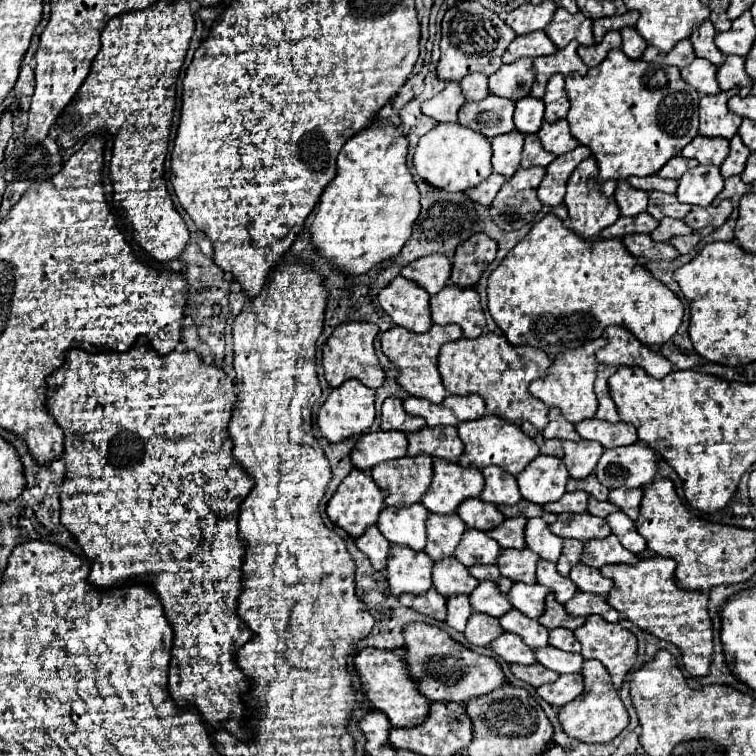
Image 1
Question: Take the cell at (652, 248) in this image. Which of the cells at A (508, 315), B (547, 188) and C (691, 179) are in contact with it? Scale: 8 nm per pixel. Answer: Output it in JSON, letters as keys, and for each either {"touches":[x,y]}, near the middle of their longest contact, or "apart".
{"A":{"touches":[628,251]},"B":"apart","C":"apart"}

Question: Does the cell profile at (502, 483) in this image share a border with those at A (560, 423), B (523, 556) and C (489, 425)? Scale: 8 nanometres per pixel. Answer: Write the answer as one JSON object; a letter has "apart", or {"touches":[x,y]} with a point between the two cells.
{"A":"apart","B":"apart","C":{"touches":[500,468]}}

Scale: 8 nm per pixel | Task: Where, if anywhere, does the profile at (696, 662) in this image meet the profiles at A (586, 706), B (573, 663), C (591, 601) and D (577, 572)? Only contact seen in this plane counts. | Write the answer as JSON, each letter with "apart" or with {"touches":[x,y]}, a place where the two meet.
{"A":"apart","B":"apart","C":{"touches":[612,606]},"D":{"touches":[608,578]}}

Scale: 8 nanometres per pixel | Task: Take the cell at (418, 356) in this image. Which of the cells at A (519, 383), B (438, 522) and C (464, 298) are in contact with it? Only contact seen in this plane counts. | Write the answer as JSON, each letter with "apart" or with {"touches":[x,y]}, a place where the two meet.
{"A":{"touches":[437,362]},"B":"apart","C":{"touches":[451,323]}}

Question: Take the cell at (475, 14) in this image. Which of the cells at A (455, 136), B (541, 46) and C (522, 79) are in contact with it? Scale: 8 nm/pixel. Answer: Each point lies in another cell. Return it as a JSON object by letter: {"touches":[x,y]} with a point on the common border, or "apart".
{"A":"apart","B":{"touches":[506,49]},"C":{"touches":[496,71]}}

